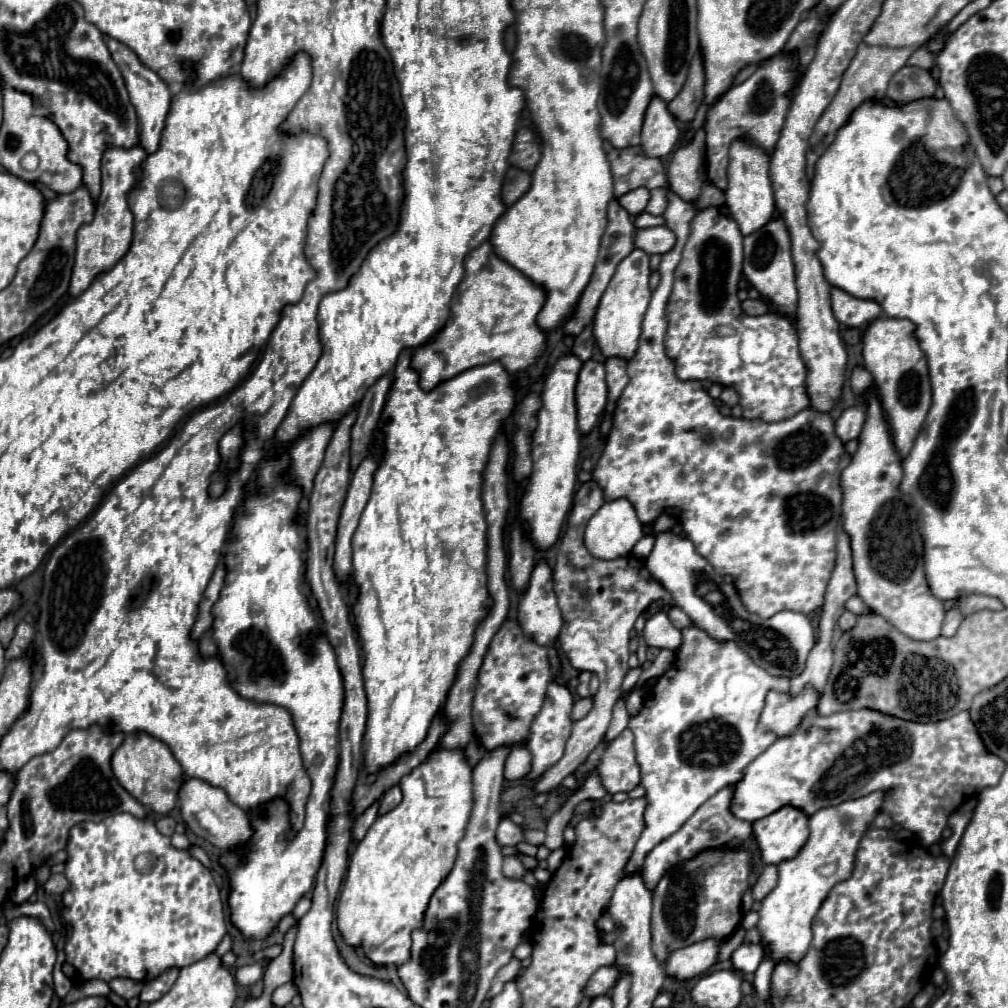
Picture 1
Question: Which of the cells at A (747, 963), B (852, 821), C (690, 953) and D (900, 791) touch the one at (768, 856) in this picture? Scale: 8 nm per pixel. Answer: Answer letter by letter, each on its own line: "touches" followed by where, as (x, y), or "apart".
A: apart
B: touches (802, 846)
C: apart
D: touches (781, 809)

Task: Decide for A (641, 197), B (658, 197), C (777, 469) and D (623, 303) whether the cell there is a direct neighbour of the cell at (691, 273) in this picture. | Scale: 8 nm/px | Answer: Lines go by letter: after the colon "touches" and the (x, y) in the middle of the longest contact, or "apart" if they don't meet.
A: apart
B: apart
C: touches (665, 309)
D: apart

